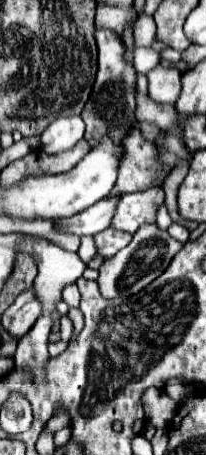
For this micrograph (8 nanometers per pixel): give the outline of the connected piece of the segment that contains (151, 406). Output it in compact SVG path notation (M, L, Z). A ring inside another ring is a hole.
M147 388L143 392L143 406L145 406L145 416L155 428L167 426L177 410L177 404L159 388Z

